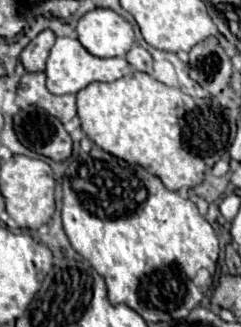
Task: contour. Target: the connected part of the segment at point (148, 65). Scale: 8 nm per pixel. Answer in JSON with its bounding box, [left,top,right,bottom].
[126,45,154,73]

